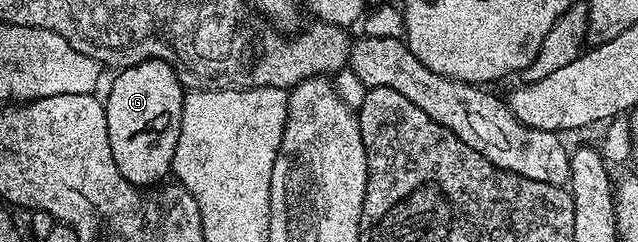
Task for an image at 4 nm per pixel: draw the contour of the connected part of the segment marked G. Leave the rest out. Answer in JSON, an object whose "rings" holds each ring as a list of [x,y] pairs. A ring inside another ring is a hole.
{"rings":[[[162,60],[139,62],[133,68],[120,69],[114,76],[109,97],[103,100],[111,158],[115,158],[115,166],[119,166],[119,174],[127,182],[142,190],[160,185],[173,167],[186,89],[181,87],[175,70]]]}

